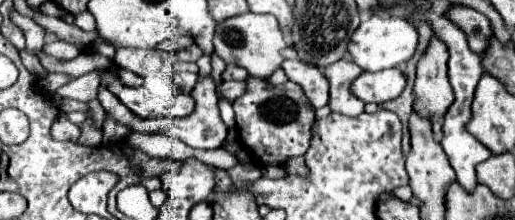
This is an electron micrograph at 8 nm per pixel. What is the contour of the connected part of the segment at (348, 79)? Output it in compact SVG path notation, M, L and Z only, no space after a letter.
M340 59L324 69L324 75L330 81L330 107L334 113L342 113L348 117L364 113L364 103L352 95L350 83L362 73L362 69L350 59Z

